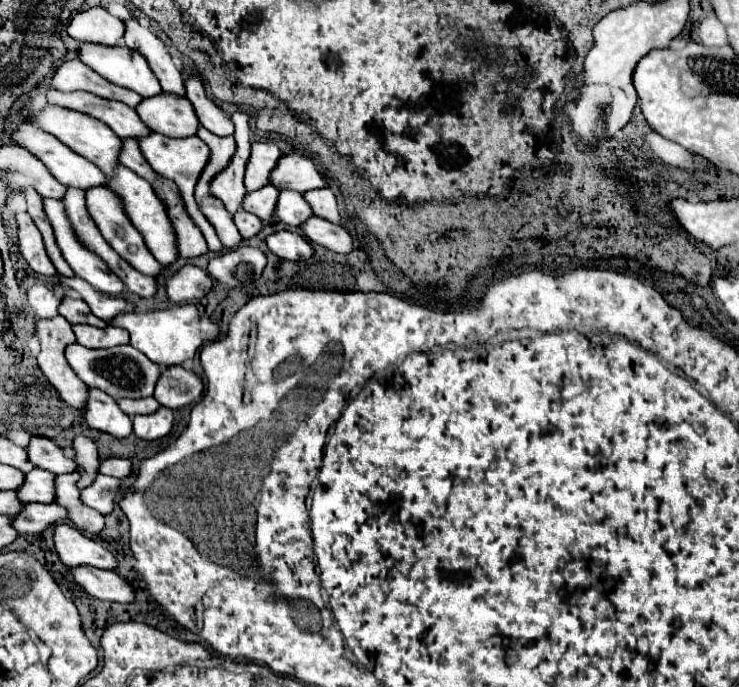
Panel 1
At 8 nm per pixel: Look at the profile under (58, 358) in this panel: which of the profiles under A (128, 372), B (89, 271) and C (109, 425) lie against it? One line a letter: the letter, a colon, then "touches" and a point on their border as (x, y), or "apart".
A: touches (71, 366)
B: apart
C: touches (87, 400)

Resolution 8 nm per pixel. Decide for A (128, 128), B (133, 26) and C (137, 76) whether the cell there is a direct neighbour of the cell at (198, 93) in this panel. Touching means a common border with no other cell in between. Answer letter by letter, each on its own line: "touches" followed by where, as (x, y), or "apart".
A: apart
B: touches (184, 86)
C: apart

